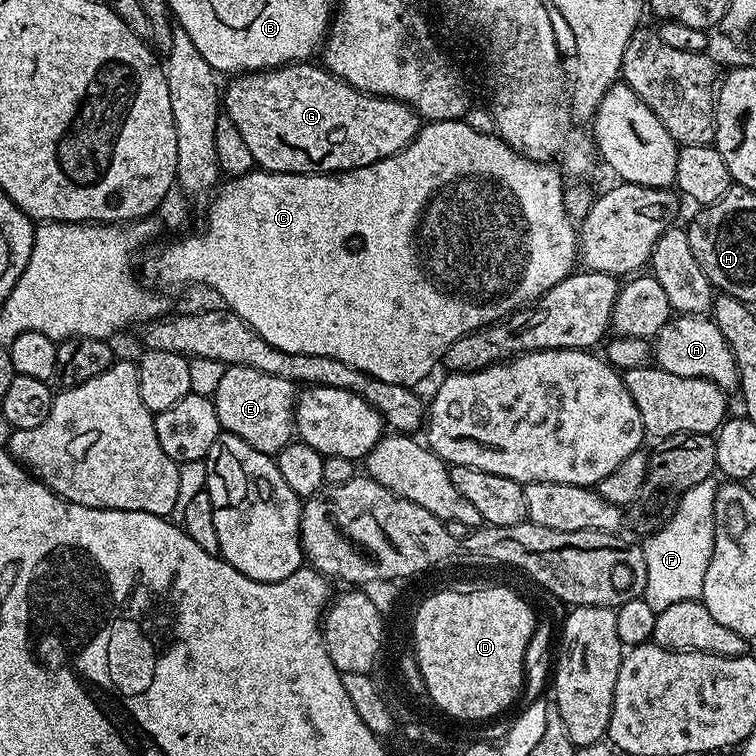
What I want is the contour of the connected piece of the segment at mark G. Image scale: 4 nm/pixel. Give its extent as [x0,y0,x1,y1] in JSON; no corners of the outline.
[223,62,422,172]

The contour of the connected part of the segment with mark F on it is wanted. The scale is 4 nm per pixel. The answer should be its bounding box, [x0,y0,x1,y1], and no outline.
[642,479,717,613]

